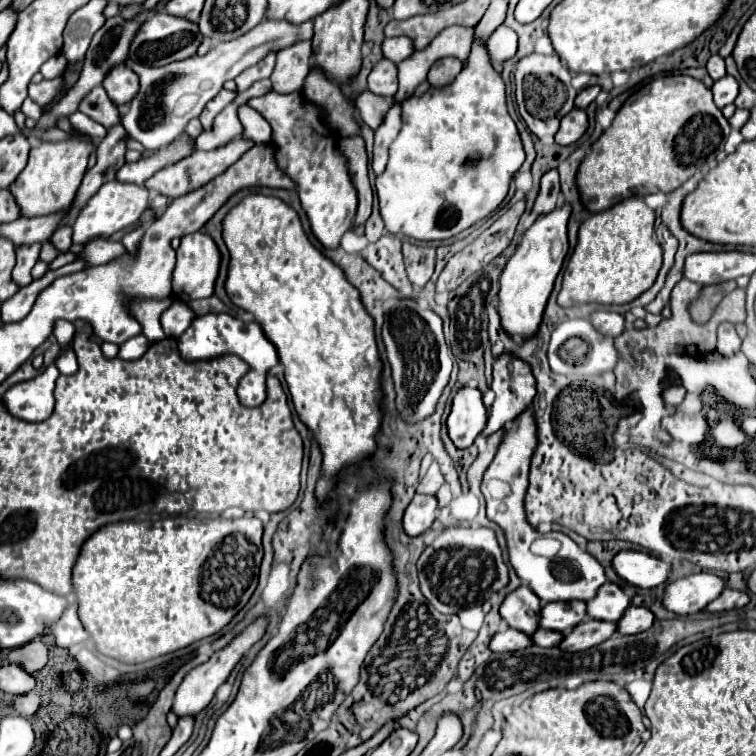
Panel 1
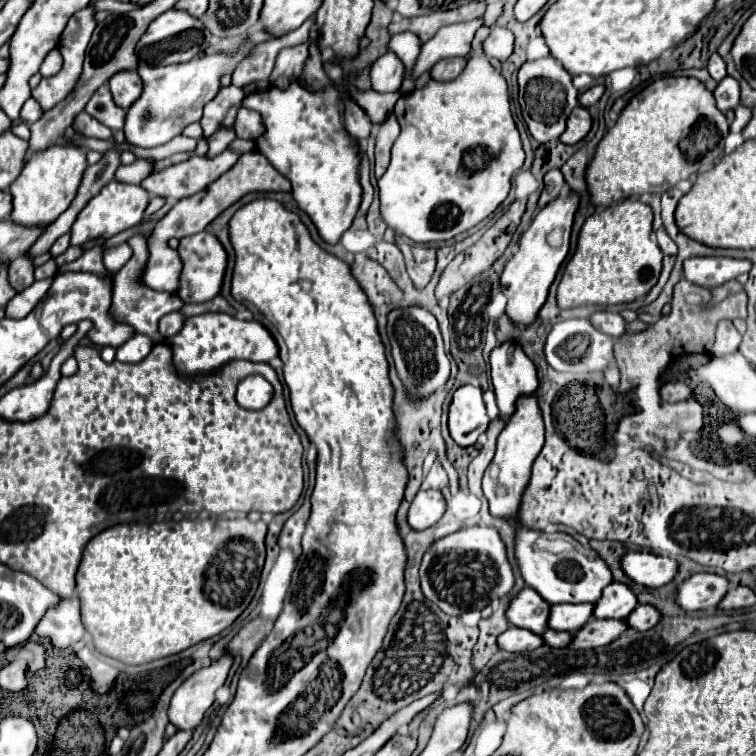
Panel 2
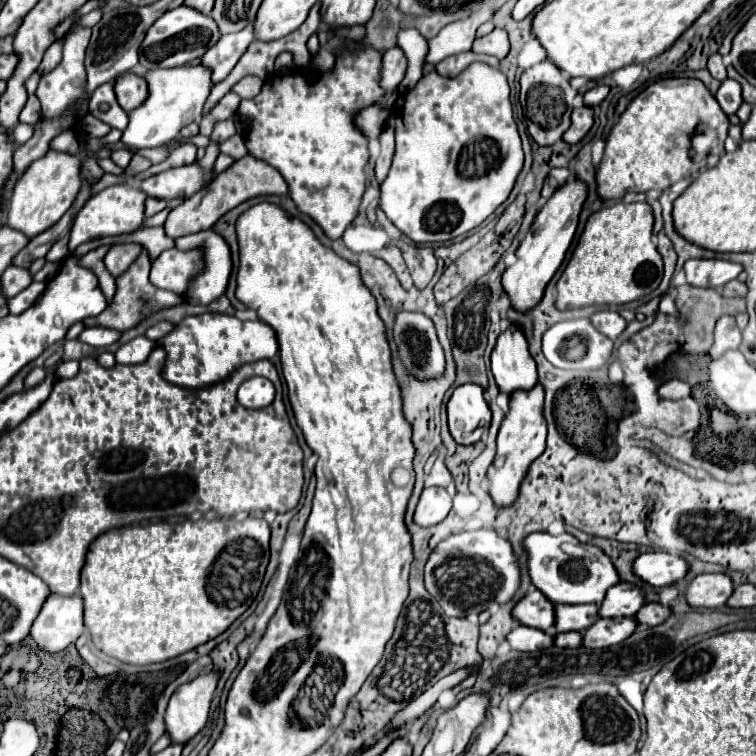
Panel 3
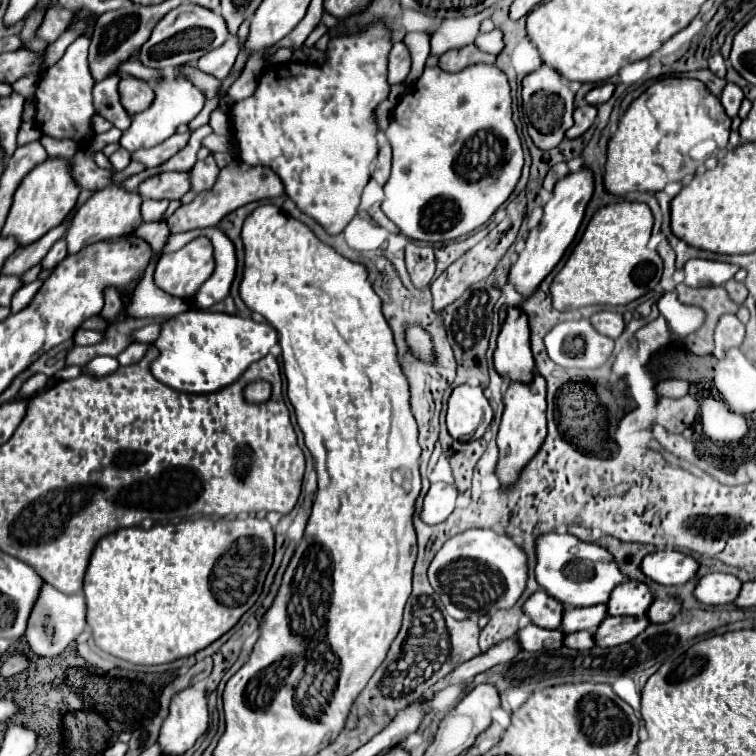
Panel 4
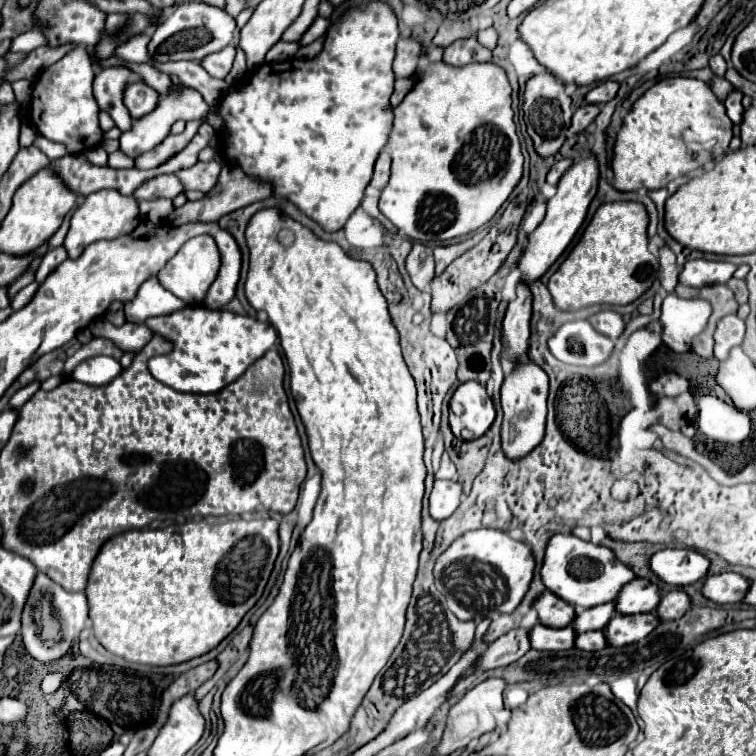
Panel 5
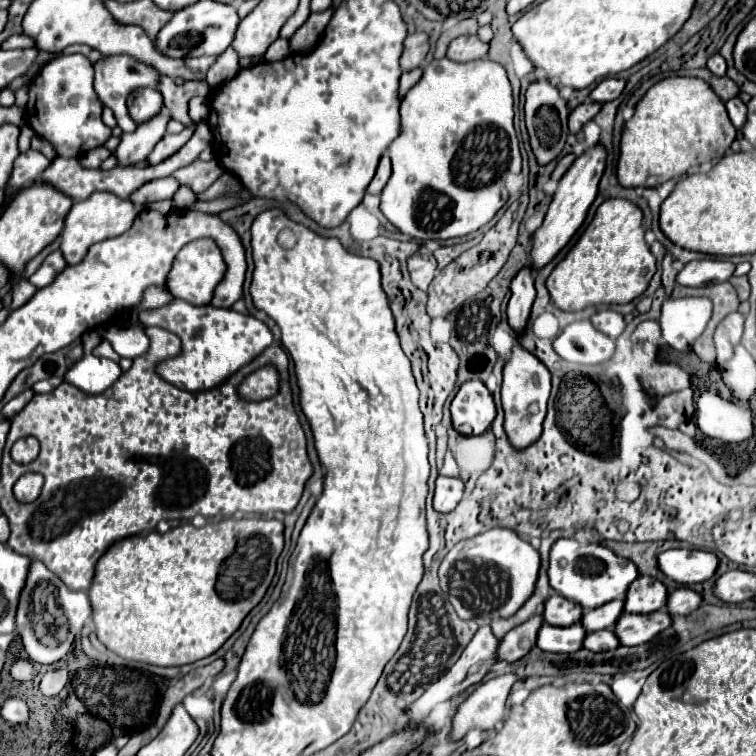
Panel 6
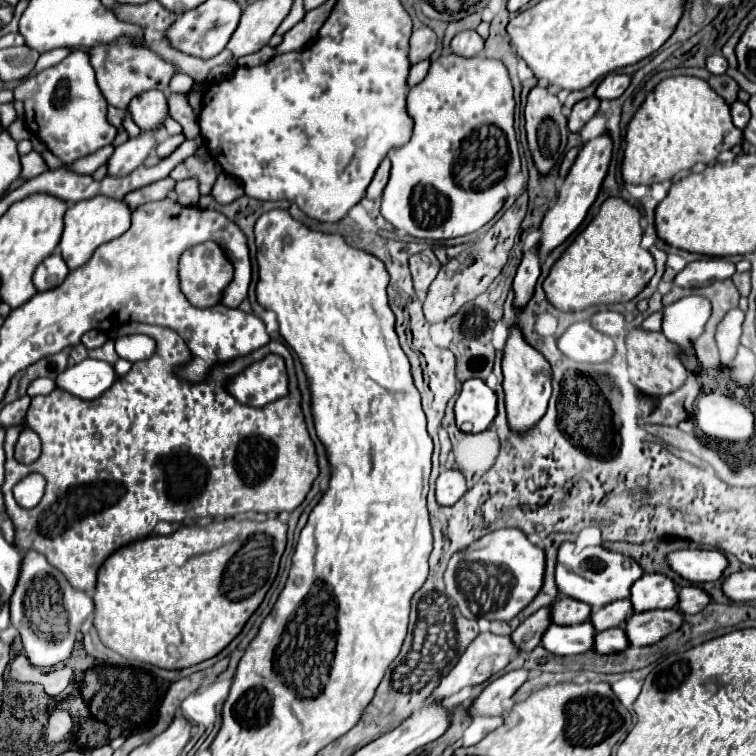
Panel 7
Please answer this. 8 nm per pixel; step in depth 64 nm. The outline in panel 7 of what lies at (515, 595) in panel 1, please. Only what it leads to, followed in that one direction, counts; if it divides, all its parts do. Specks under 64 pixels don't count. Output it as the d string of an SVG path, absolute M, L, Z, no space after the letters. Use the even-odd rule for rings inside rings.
M562 598L560 602L552 604L552 622L560 626L586 622L590 614L592 614L592 608L586 602L576 602L572 598Z

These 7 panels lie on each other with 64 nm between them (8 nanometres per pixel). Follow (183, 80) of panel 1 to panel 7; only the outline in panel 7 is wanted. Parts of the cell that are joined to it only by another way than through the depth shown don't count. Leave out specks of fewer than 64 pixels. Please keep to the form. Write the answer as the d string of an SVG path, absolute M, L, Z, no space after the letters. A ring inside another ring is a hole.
M142 132L140 138L130 138L126 144L116 146L114 154L106 162L106 168L108 168L106 176L112 176L112 178L128 176L138 166L144 164L144 160L148 158L154 146L156 146L154 132Z

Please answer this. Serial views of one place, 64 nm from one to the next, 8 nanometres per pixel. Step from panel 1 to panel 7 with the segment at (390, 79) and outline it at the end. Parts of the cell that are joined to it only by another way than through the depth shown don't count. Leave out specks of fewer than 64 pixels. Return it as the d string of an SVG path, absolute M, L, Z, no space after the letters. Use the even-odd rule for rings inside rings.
M422 26L418 30L412 32L412 38L410 38L410 62L416 64L420 60L426 60L432 56L436 48L436 34L432 28L428 26Z

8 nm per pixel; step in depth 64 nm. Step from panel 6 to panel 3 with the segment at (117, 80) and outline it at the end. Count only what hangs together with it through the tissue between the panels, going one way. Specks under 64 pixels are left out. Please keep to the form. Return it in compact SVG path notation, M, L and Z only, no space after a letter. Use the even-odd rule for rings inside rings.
M106 82L106 84L98 86L92 92L92 98L90 98L88 108L90 108L90 114L94 114L102 122L110 124L112 128L124 130L128 126L128 114L120 108L120 104L116 100L114 82Z

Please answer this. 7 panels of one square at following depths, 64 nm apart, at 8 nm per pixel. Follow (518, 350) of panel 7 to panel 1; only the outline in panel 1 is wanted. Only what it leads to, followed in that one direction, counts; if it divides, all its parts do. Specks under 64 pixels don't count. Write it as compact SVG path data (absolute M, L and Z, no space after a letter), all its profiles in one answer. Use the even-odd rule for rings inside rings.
M526 408L524 414L520 414L514 420L516 428L508 430L498 446L496 458L484 472L482 480L482 494L486 498L488 518L496 522L504 532L510 548L510 564L514 566L520 580L534 590L534 594L542 600L542 604L548 602L570 602L570 600L582 600L588 602L596 596L598 588L608 582L606 572L602 564L584 548L580 548L570 536L562 532L554 532L552 536L562 542L560 552L554 558L534 556L530 552L530 544L540 536L538 530L534 530L524 516L524 494L528 488L528 474L530 474L530 460L538 446L538 430L536 430L536 418L534 410Z

